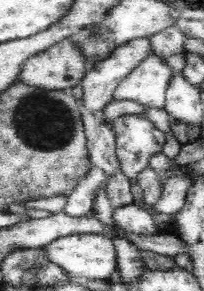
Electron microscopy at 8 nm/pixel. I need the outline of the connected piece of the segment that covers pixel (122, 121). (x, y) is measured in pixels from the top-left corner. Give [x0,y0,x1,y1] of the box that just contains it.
[114,114,165,207]

